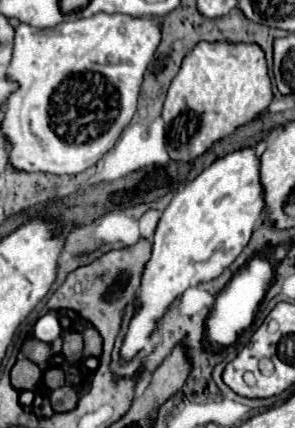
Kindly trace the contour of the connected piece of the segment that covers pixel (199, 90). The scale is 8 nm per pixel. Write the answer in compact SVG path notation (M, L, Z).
M199 42L193 52L183 58L181 70L169 86L161 114L171 160L193 162L215 142L231 136L239 126L257 120L269 108L271 100L267 62L257 44Z

